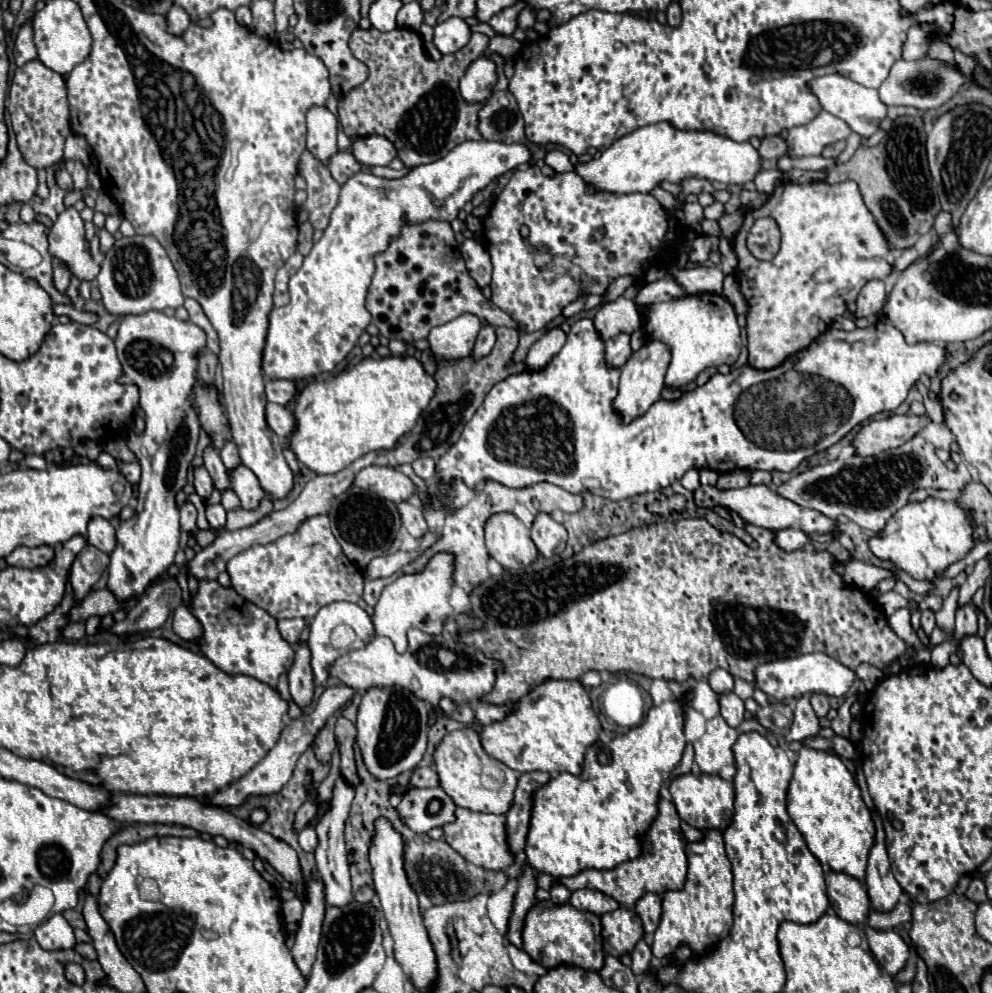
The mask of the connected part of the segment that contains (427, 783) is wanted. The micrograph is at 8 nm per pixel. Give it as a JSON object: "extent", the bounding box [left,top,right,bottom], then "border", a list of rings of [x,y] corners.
{"extent":[410,768,440,788],"border":[[[418,768],[418,770],[414,770],[410,784],[416,788],[436,788],[436,786],[440,786],[440,778],[434,768]]]}

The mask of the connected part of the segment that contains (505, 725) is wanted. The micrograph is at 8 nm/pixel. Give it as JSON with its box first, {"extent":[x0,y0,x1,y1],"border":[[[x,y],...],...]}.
{"extent":[480,680,602,776],"border":[[[546,680],[538,688],[534,688],[530,694],[522,696],[516,702],[514,712],[510,716],[506,716],[506,720],[484,726],[484,730],[480,732],[480,738],[482,738],[482,748],[492,758],[504,762],[508,768],[512,768],[516,772],[540,770],[540,772],[548,772],[548,774],[568,772],[568,774],[578,776],[578,774],[582,774],[584,754],[586,754],[588,746],[592,746],[598,740],[600,730],[602,730],[602,726],[600,726],[598,714],[592,708],[592,700],[586,694],[586,690],[578,684],[578,680]]]}

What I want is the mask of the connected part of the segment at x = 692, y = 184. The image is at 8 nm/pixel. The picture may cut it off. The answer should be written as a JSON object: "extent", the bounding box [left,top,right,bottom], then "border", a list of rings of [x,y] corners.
{"extent":[680,178,716,194],"border":[[[698,178],[684,180],[680,186],[682,186],[682,192],[686,192],[686,194],[700,194],[700,192],[710,192],[710,194],[714,194],[714,192],[716,192],[716,188],[712,186],[712,182],[708,182],[708,180],[698,180]]]}

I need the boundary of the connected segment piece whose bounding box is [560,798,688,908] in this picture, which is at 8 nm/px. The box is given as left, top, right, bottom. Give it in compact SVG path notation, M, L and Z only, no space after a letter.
M660 798L658 804L658 818L650 826L650 830L644 836L642 844L642 856L636 860L628 860L612 870L584 870L578 876L560 878L564 886L570 890L580 888L594 888L604 892L606 896L614 898L624 908L634 908L634 904L646 894L664 894L668 890L682 890L686 884L686 872L688 872L688 858L686 858L686 838L680 828L680 816L676 812L676 806L664 798Z

